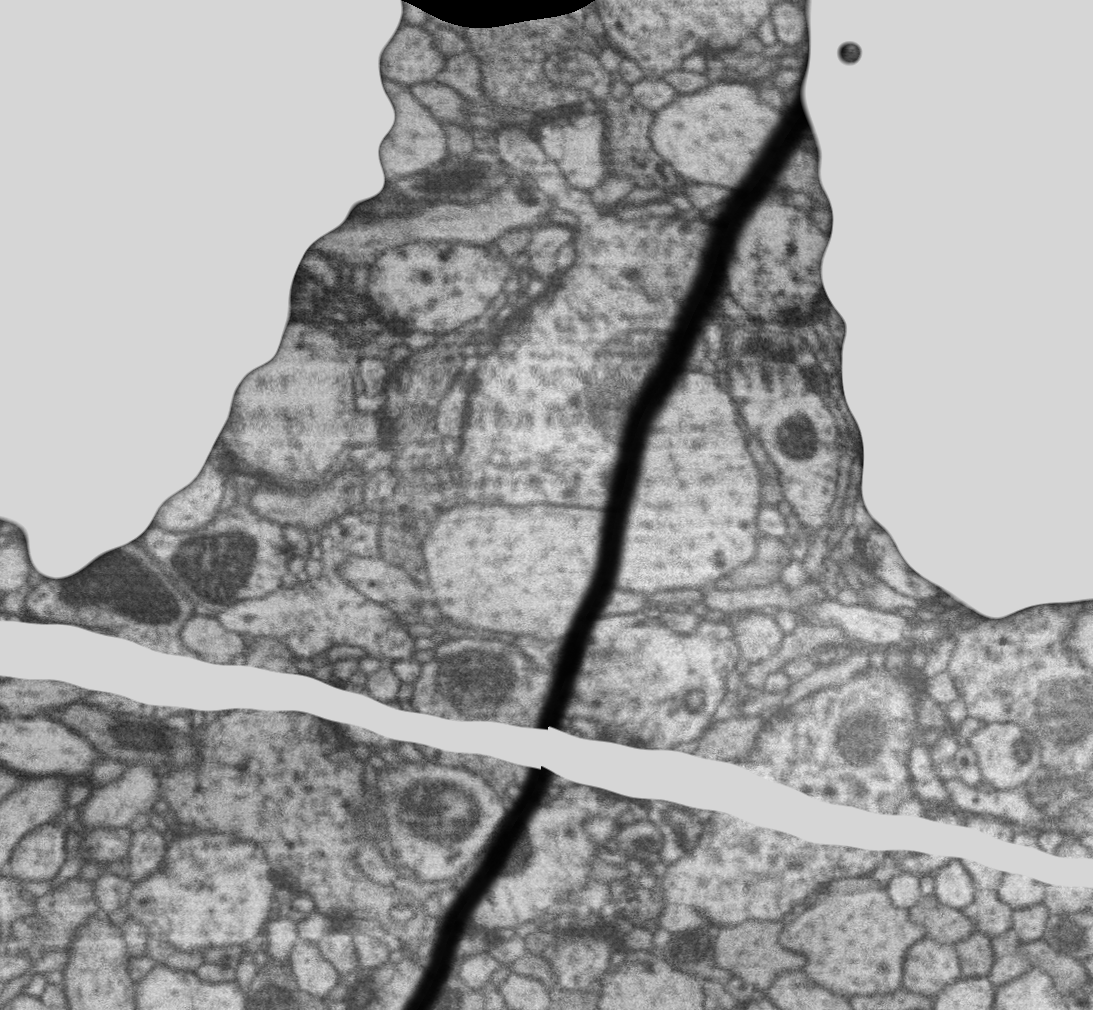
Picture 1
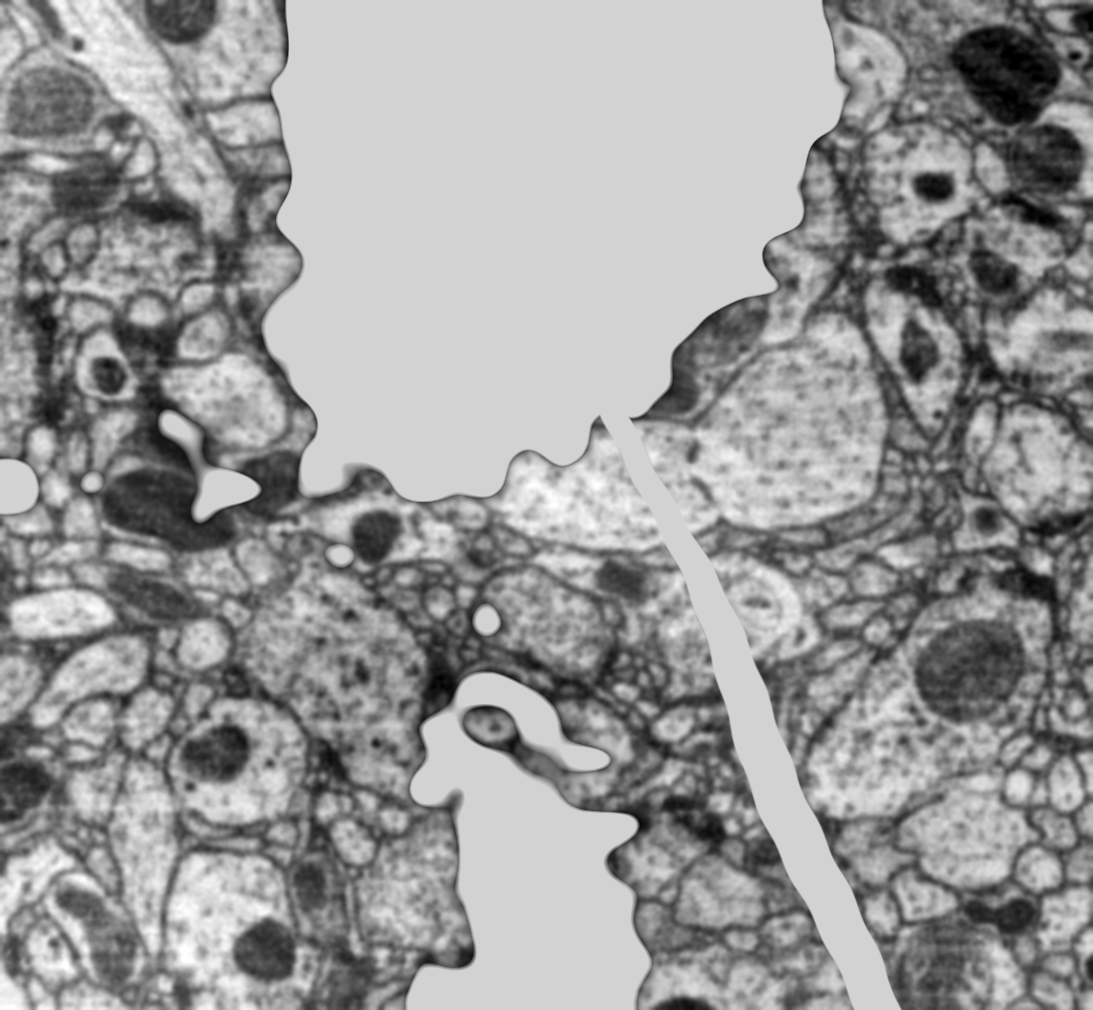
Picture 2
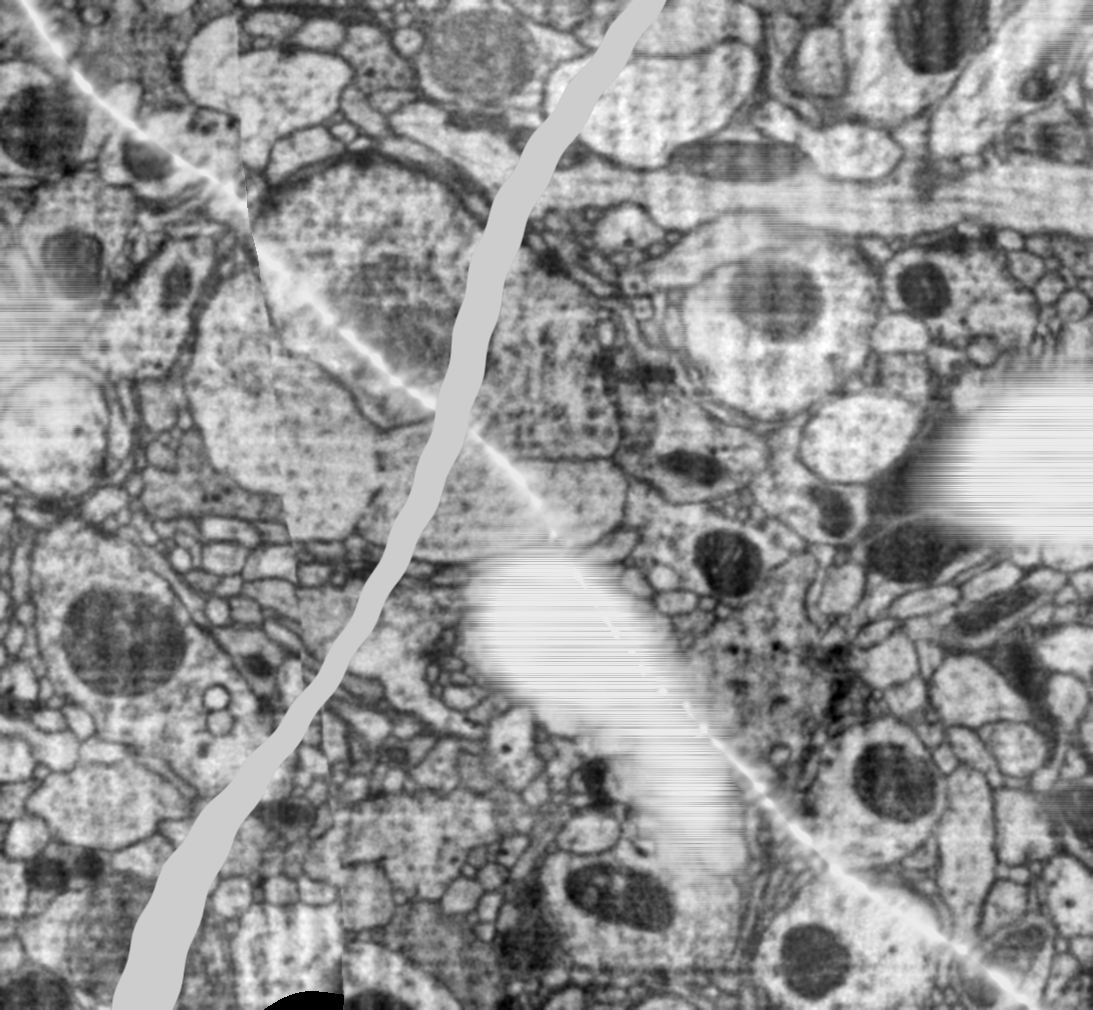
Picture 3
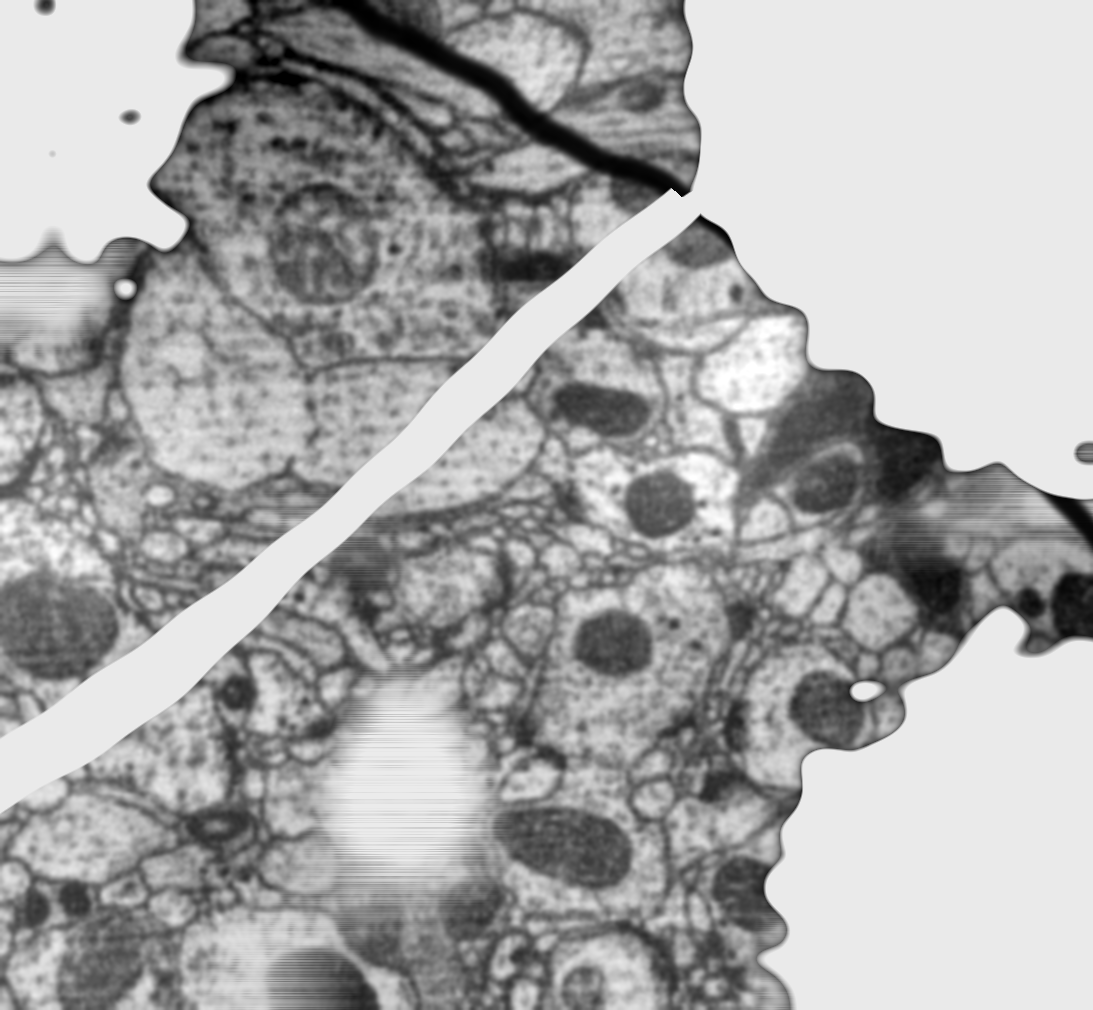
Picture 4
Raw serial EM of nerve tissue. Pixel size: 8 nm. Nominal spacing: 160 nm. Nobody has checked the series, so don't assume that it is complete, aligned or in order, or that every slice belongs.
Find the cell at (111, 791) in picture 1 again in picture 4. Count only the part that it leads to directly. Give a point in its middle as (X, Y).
(806, 579)

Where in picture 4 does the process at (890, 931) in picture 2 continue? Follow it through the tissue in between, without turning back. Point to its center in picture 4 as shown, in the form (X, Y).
(173, 909)

